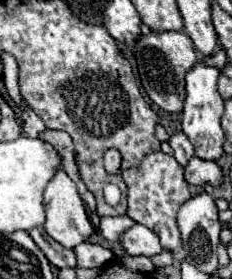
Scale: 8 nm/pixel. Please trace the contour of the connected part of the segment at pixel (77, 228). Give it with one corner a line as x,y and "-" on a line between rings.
59,170
45,188
45,212
47,234
63,244
65,248
75,248
85,242
93,232
93,226
87,218
85,204
77,192
77,184

